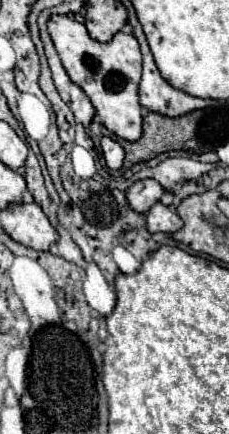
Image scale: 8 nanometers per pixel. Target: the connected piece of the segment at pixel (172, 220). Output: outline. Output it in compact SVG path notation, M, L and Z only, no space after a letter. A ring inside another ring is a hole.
M156 203L148 211L146 219L150 233L176 233L178 229L182 229L182 219L176 215L176 211L162 203Z

